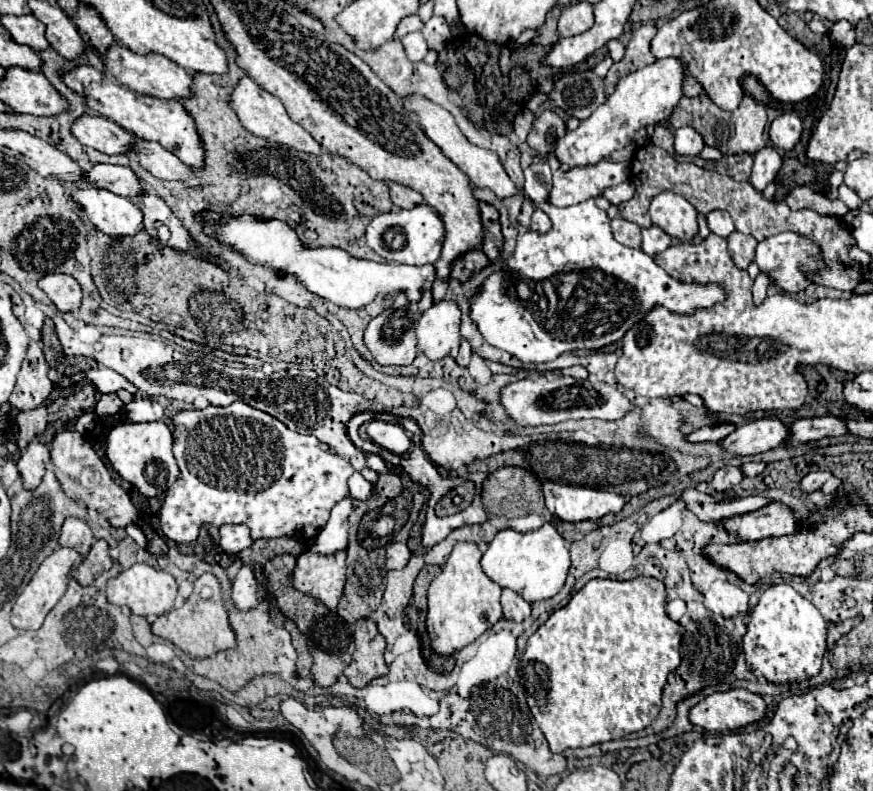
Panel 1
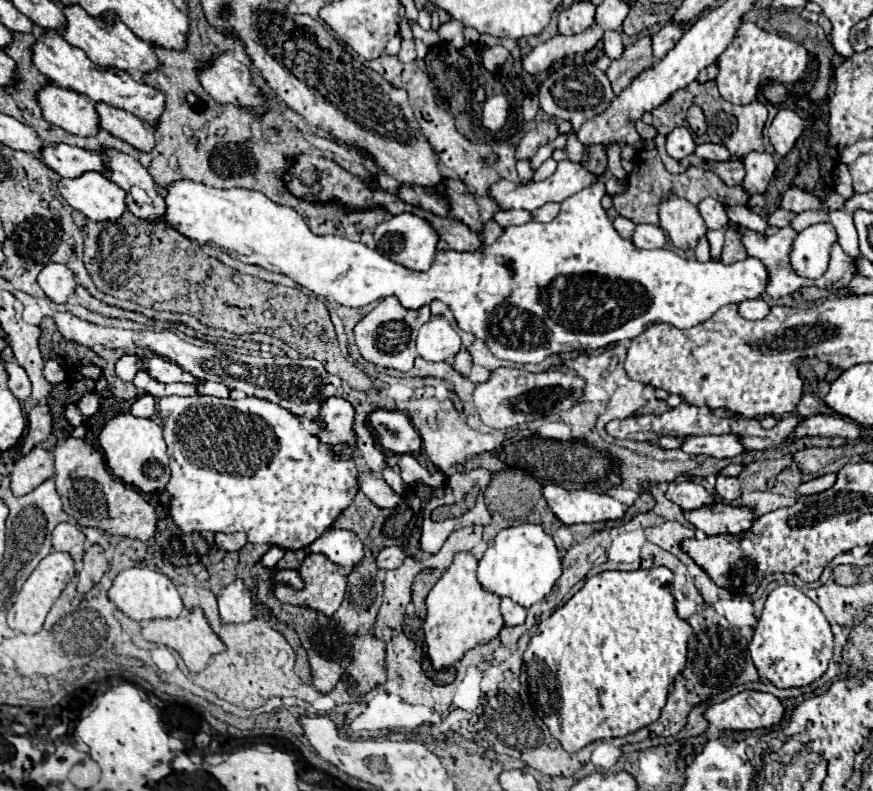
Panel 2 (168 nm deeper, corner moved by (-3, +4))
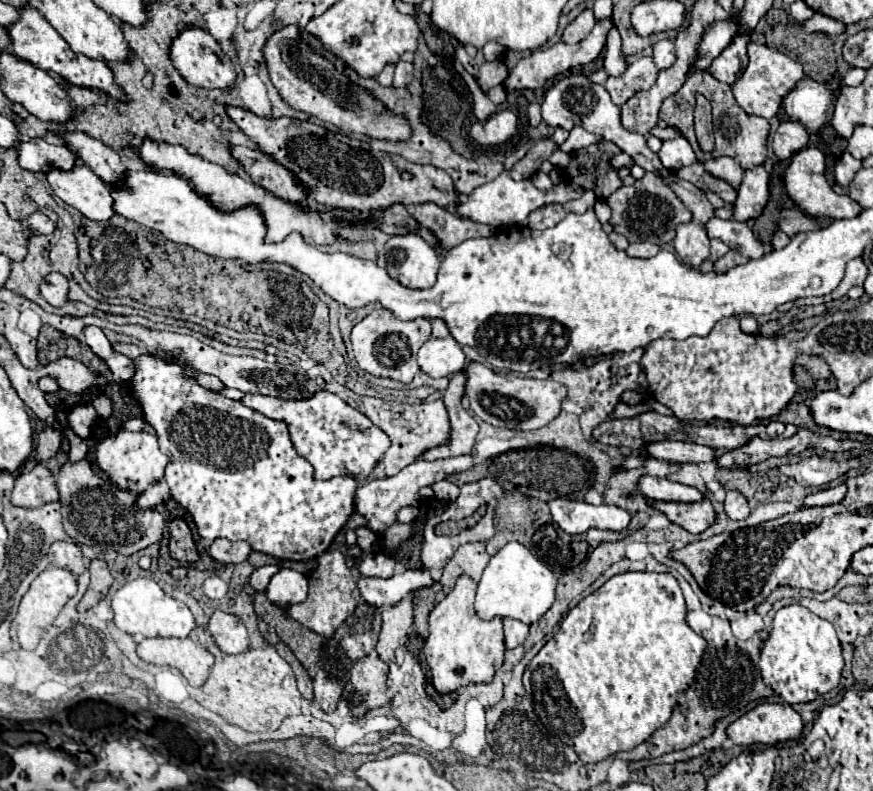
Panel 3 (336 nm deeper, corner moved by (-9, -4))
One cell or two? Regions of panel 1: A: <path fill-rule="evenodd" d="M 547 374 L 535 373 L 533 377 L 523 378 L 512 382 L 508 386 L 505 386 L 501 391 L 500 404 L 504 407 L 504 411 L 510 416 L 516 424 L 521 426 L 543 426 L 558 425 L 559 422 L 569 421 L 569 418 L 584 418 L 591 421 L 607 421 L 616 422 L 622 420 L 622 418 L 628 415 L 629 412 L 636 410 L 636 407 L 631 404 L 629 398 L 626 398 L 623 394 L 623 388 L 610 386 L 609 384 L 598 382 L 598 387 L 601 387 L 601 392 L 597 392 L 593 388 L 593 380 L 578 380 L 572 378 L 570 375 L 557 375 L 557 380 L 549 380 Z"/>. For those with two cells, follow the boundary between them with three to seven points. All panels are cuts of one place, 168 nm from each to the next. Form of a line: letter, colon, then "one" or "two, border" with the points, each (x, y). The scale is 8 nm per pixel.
A: one

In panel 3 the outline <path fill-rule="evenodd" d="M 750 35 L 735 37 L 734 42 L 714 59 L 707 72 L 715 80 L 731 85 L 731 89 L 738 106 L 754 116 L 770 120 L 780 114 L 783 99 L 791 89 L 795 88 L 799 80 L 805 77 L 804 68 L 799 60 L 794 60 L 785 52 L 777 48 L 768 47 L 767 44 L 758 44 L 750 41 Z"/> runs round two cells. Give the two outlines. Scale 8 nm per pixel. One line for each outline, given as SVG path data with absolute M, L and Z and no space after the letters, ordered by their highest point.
M750 35L735 37L734 42L714 59L714 63L710 65L707 72L723 84L734 84L748 64L747 44L750 39Z
M749 41L747 44L748 64L742 71L742 75L734 81L731 89L738 106L754 116L760 116L770 120L772 117L780 114L783 99L791 89L795 88L799 80L805 77L804 68L799 60L794 60L785 52L777 48L768 47L767 44L758 44Z

